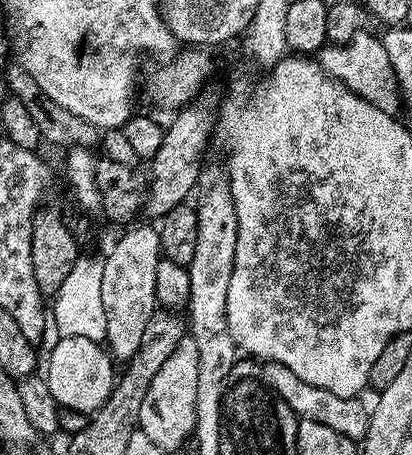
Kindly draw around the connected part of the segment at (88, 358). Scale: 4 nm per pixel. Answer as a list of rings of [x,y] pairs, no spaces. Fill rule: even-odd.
[[[80,336],[60,337],[48,359],[46,380],[60,407],[95,414],[111,395],[116,382],[115,362],[111,354],[97,341]]]

